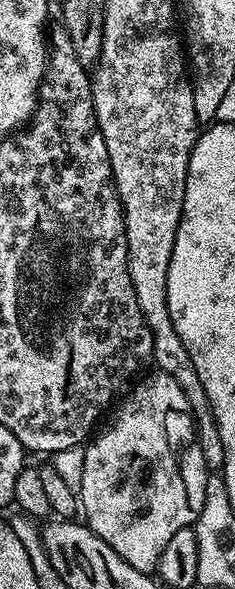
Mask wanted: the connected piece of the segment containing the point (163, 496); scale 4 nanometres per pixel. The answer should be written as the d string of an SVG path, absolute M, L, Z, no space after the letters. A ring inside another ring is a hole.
M157 370L155 374L142 380L129 393L128 400L116 411L116 420L83 448L82 485L78 489L78 503L89 529L102 537L114 553L134 565L134 569L146 572L159 564L166 541L170 541L178 529L195 524L202 513L210 474L196 440L196 422L192 419L192 406L186 401L186 393L182 393L178 381L165 371Z

